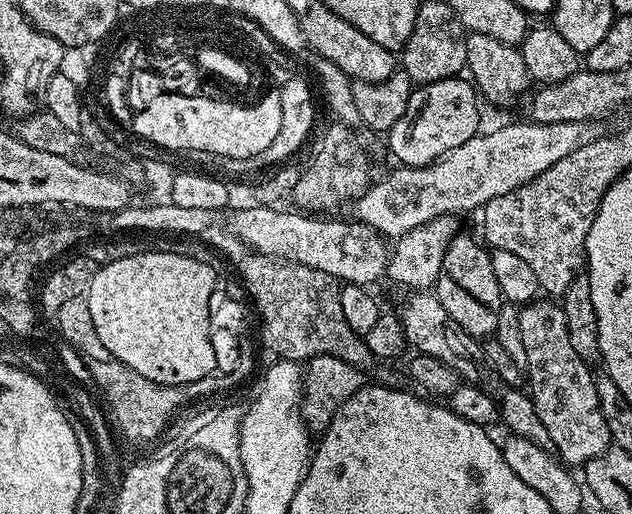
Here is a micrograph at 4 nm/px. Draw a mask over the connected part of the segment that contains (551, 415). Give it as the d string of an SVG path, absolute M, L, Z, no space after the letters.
M541 301L522 305L519 310L519 329L523 331L523 348L529 361L527 386L529 382L533 407L551 436L552 449L562 462L581 468L609 449L611 439L607 420L603 420L599 408L594 371L589 371L592 370L590 363L584 362L575 348L571 348L564 312L556 301Z

